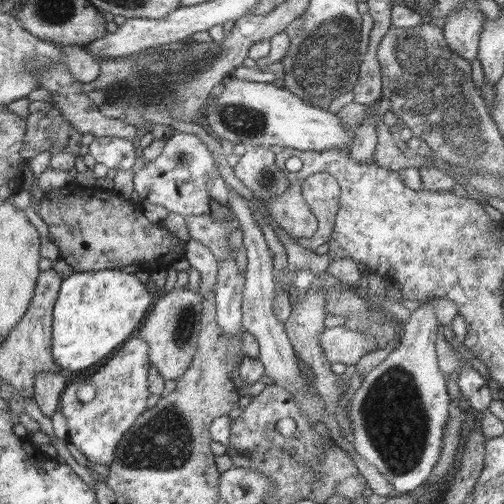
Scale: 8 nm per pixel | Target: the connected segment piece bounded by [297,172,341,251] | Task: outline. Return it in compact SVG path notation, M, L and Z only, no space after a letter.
M321 172L307 176L301 189L302 197L320 223L313 237L298 238L297 243L308 250L315 251L318 246L329 241L335 225L335 214L340 206L341 187L331 174Z

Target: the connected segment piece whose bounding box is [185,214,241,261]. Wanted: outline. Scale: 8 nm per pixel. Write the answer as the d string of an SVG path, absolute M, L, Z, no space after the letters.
M214 215L185 216L186 226L192 239L207 246L217 261L229 256L229 232L240 228L239 220L232 216L230 222L219 221Z

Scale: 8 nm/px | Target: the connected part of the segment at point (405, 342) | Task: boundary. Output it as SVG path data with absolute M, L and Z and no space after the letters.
M424 300L403 326L400 346L376 368L371 368L362 386L356 390L349 404L349 418L354 435L354 450L382 473L392 488L400 493L413 492L428 480L442 454L442 438L453 412L445 376L437 362L436 334L440 326L433 300Z

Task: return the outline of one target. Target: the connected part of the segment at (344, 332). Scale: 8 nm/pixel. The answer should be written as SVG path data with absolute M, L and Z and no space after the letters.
M342 326L326 328L320 334L320 348L331 363L356 365L362 356L374 351L374 342L368 334L360 334Z

